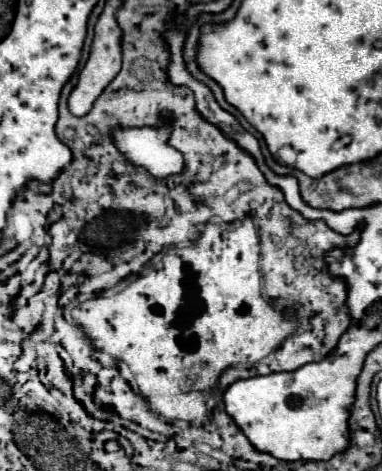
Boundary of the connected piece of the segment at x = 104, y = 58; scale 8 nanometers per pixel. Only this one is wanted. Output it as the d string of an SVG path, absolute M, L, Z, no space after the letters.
M99 35L93 37L89 61L85 63L83 71L79 73L79 83L69 97L69 111L75 117L85 117L97 97L105 91L105 87L115 79L121 69L121 53L115 41L99 41Z

